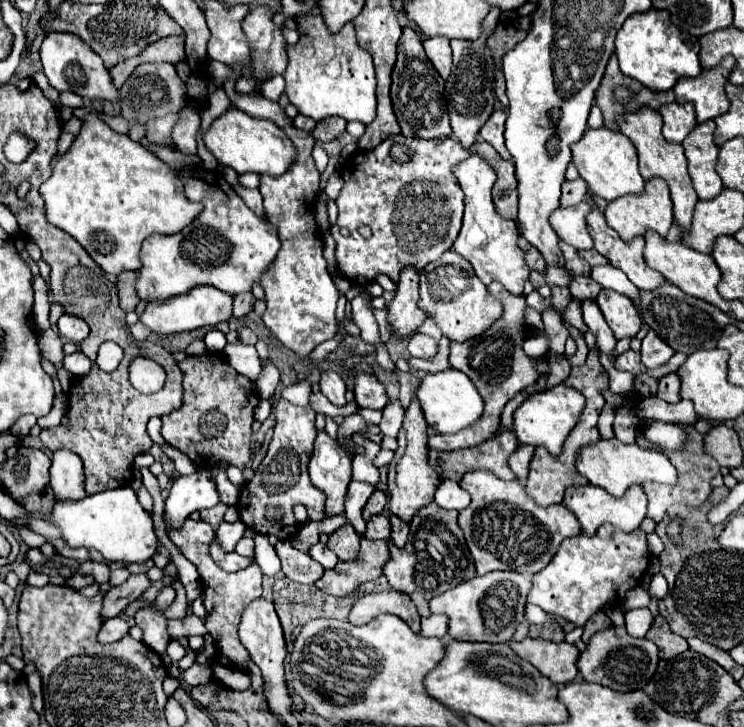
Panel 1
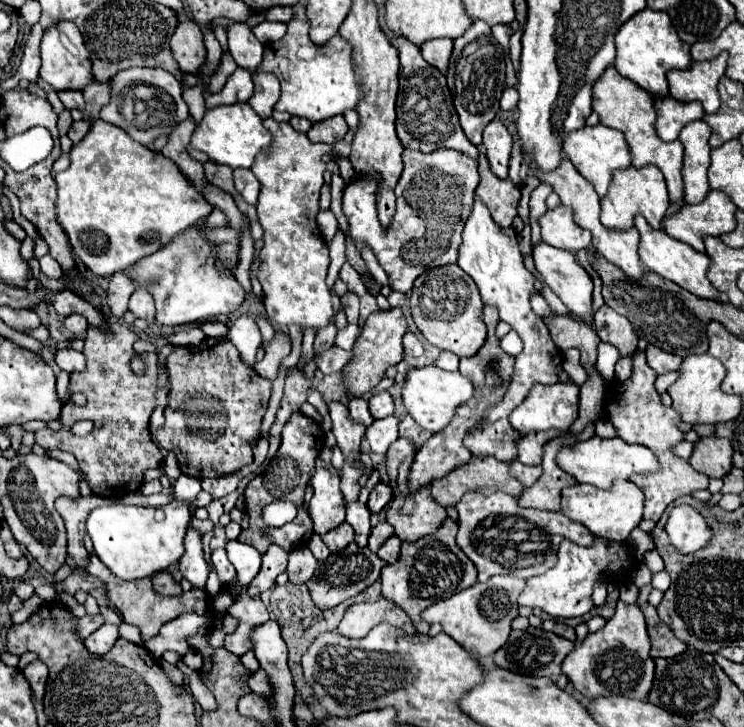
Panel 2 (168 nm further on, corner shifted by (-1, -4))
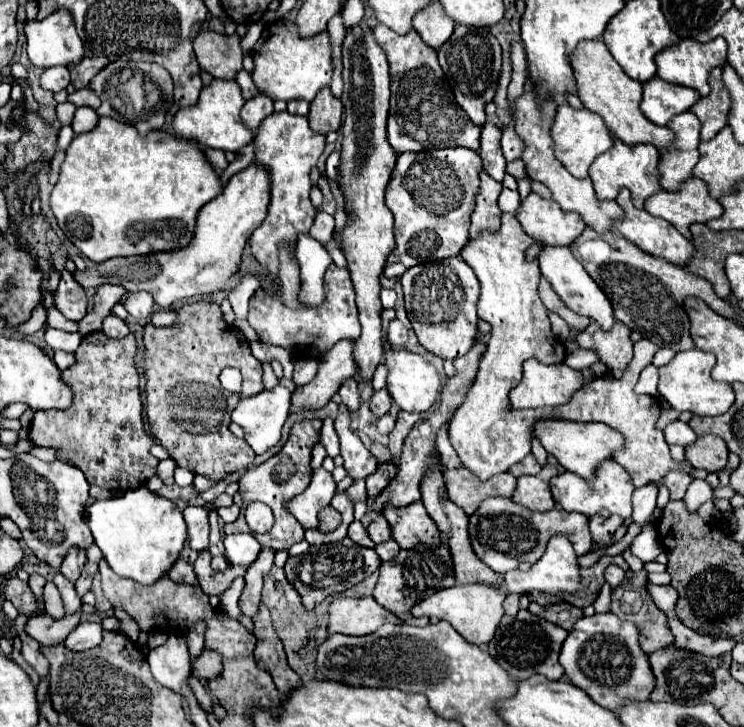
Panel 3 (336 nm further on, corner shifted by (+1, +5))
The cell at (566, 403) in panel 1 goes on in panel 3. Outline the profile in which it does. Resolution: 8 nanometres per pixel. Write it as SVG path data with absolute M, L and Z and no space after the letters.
M535 360L523 364L523 378L511 390L509 400L517 410L523 408L545 408L563 406L583 386L579 372L569 368L565 362L545 366Z

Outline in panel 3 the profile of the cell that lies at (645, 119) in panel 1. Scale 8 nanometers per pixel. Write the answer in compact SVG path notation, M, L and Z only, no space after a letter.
M591 40L591 42L581 42L579 50L575 52L575 58L571 58L571 66L575 72L577 80L577 96L585 104L587 110L599 114L609 132L625 142L627 146L637 146L637 144L653 144L659 152L671 148L673 144L673 132L669 128L657 126L649 122L641 108L639 100L643 94L643 84L629 78L623 68L617 64L617 60L611 56L603 40Z

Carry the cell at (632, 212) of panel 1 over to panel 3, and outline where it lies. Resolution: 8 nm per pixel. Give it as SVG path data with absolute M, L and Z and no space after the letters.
M615 138L615 146L607 150L607 154L601 154L595 158L589 170L589 178L593 180L593 188L599 200L615 200L621 188L629 188L633 204L637 208L643 208L645 200L657 192L661 192L659 184L659 152L651 144L641 146L627 146Z

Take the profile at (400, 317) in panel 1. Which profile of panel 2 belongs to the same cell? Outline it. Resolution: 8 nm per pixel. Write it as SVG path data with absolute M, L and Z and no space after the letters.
M389 309L389 311L377 311L371 313L365 319L365 325L351 349L353 357L343 367L343 387L345 395L349 397L361 397L363 393L369 393L385 375L385 371L393 365L397 365L403 359L403 345L401 339L407 331L407 321L401 313L401 309Z

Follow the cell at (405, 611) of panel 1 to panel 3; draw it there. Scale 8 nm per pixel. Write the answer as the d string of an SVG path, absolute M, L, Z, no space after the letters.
M373 596L367 598L337 598L329 608L329 632L347 636L365 636L375 632L385 622L401 624L401 620L383 608Z

